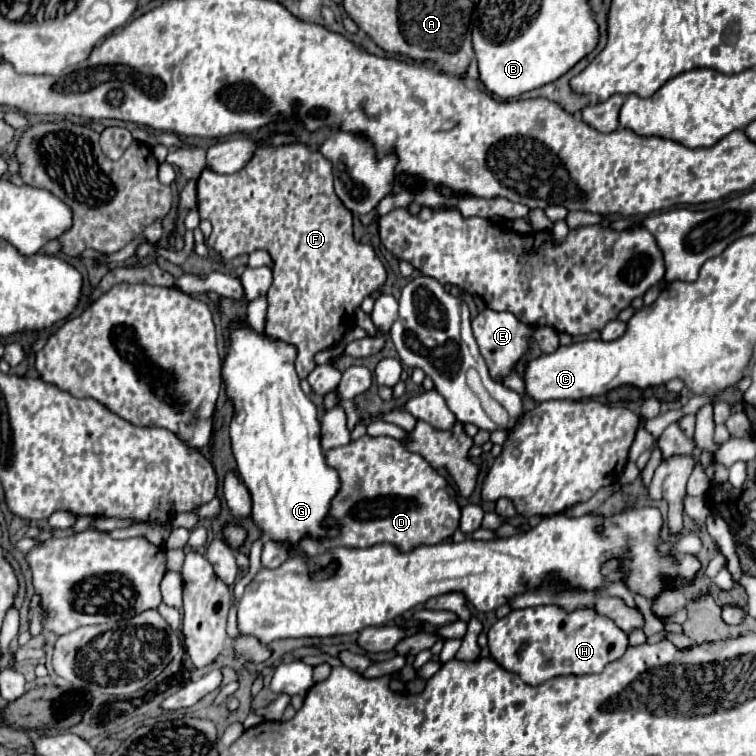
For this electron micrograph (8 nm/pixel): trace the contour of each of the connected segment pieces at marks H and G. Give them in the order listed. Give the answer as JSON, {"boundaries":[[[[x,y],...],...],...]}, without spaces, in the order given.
{"boundaries":[[[[555,604],[511,610],[511,614],[491,626],[487,636],[491,656],[531,686],[563,674],[599,674],[609,662],[621,658],[629,646],[627,634],[595,610],[579,608],[567,612]]],[[[247,318],[235,320],[229,324],[229,346],[221,362],[221,378],[225,386],[225,396],[233,402],[235,414],[241,410],[245,412],[245,418],[241,422],[231,422],[229,436],[241,480],[247,484],[253,498],[251,516],[259,524],[261,532],[265,532],[271,540],[289,540],[293,546],[291,554],[303,554],[303,550],[299,550],[299,540],[303,536],[325,538],[337,536],[339,532],[337,528],[325,530],[321,526],[323,518],[331,508],[331,500],[339,490],[339,474],[335,468],[325,464],[325,456],[319,442],[317,408],[301,390],[301,380],[295,372],[295,358],[297,350],[289,342],[269,338],[265,332],[255,332]]]]}

